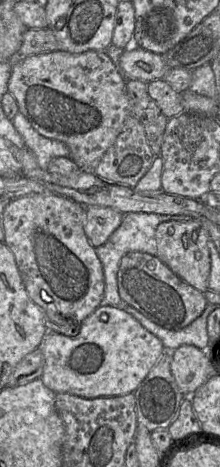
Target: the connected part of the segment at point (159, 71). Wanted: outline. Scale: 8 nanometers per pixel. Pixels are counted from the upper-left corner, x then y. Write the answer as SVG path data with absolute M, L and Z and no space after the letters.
M138 46L122 51L118 64L126 79L136 79L146 83L162 79L170 69L162 55Z

